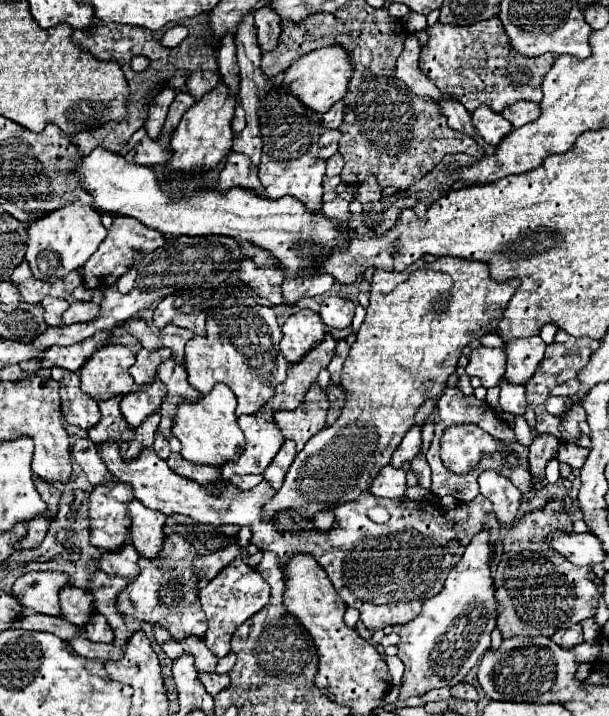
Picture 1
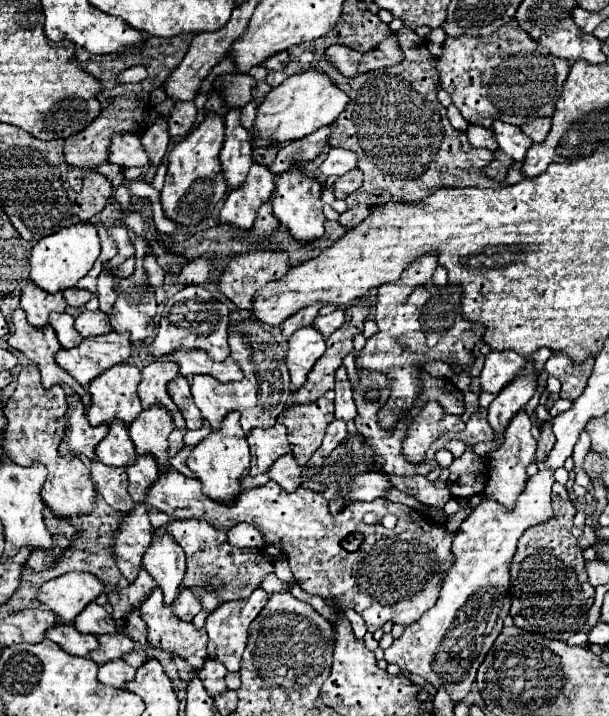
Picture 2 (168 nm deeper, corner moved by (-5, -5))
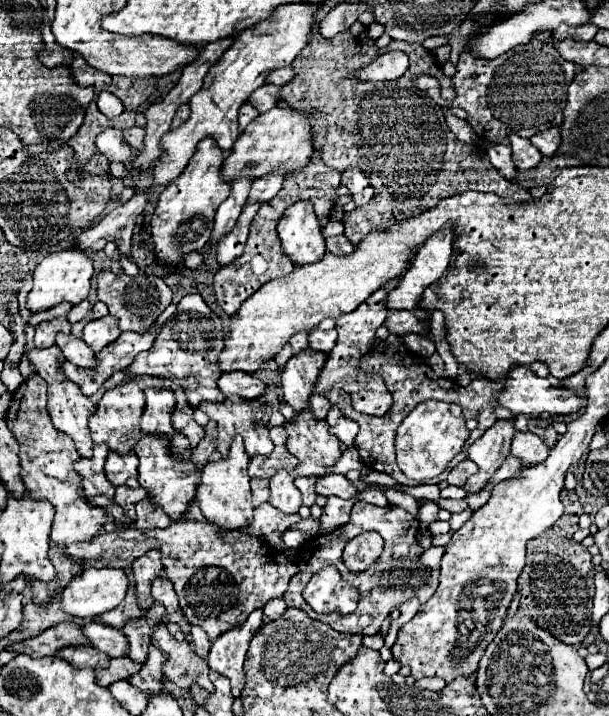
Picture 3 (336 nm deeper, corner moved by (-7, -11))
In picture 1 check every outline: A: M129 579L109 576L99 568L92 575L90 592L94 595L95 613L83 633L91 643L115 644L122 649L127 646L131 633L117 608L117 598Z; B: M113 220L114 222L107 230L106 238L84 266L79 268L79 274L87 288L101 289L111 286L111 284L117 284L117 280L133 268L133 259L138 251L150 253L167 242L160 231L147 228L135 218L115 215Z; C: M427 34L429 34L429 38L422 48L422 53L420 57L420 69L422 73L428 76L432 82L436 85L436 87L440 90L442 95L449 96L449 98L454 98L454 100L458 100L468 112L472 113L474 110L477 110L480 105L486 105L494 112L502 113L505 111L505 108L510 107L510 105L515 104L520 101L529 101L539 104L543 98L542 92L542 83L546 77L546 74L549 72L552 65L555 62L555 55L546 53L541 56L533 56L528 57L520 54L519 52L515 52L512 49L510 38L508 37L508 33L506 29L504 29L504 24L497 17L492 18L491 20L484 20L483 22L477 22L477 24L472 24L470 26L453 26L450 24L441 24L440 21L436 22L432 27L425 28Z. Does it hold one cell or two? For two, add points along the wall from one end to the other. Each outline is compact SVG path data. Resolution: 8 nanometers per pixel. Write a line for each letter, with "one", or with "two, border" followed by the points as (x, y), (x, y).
A: two, border (96, 612), (103, 615), (113, 632), (113, 642)
B: one
C: one

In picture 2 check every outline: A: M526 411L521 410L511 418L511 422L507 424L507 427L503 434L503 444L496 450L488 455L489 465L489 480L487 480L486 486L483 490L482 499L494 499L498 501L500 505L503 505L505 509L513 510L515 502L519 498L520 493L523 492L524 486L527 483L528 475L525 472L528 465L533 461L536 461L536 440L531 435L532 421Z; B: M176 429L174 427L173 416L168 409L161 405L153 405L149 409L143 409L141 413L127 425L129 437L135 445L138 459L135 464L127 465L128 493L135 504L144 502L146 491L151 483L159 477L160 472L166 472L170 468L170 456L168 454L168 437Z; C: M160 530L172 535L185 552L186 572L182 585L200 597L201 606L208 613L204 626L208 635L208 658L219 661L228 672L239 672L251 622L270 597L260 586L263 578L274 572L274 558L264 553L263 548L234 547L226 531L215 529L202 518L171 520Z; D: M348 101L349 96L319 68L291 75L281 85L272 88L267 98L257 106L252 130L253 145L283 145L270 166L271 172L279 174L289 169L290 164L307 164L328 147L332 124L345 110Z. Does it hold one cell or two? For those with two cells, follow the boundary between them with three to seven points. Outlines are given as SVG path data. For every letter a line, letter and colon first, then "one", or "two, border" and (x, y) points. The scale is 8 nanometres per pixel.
A: one
B: two, border (138, 456), (144, 454), (151, 455), (155, 459), (155, 463), (160, 471)
C: two, border (259, 586), (249, 596), (222, 602), (208, 614)
D: two, border (331, 125), (325, 124), (305, 136), (286, 141), (282, 144)

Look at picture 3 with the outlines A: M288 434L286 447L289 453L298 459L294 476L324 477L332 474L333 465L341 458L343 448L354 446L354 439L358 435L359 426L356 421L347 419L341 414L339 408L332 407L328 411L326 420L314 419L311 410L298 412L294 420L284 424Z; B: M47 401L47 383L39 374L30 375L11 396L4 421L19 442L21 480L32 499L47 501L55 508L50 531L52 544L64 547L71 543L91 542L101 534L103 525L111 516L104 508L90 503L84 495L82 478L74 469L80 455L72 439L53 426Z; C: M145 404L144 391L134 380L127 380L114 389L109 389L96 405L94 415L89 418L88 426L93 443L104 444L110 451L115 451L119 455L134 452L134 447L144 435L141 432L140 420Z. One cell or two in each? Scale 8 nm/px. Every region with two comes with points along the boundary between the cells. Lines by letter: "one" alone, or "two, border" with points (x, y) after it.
A: two, border (326, 419), (327, 429), (343, 447)
B: one
C: one

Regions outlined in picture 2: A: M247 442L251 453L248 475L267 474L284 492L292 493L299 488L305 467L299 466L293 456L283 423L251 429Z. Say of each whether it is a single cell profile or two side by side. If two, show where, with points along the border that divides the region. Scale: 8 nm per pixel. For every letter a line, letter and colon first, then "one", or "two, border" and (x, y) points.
A: two, border (291, 453), (288, 452), (279, 456), (266, 473)

